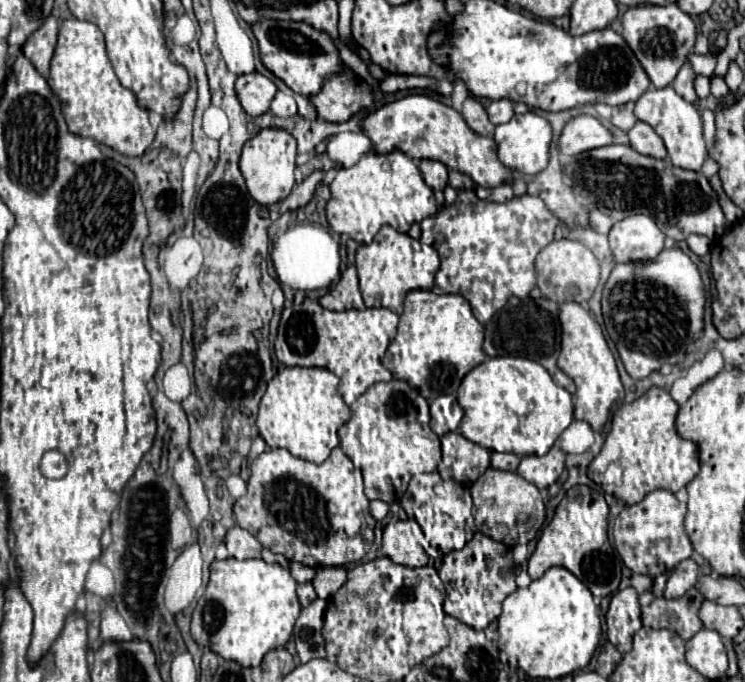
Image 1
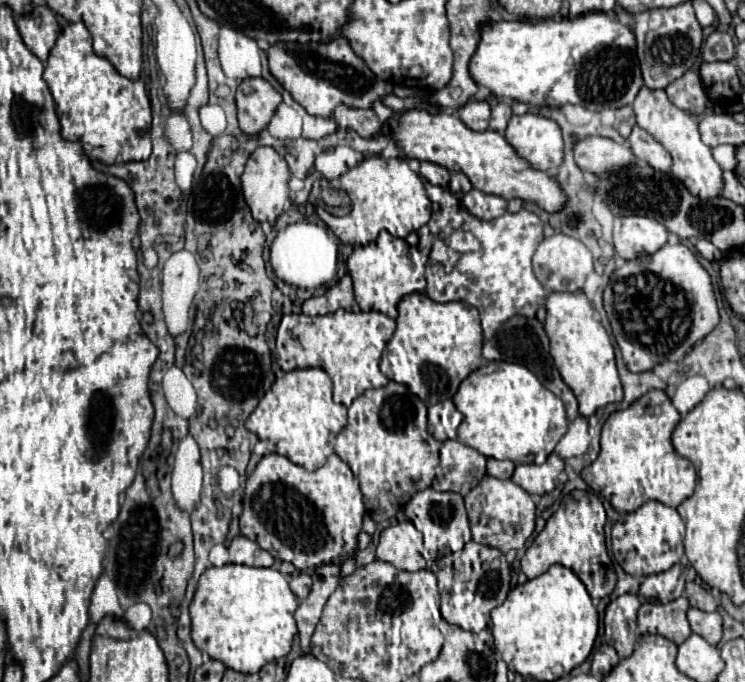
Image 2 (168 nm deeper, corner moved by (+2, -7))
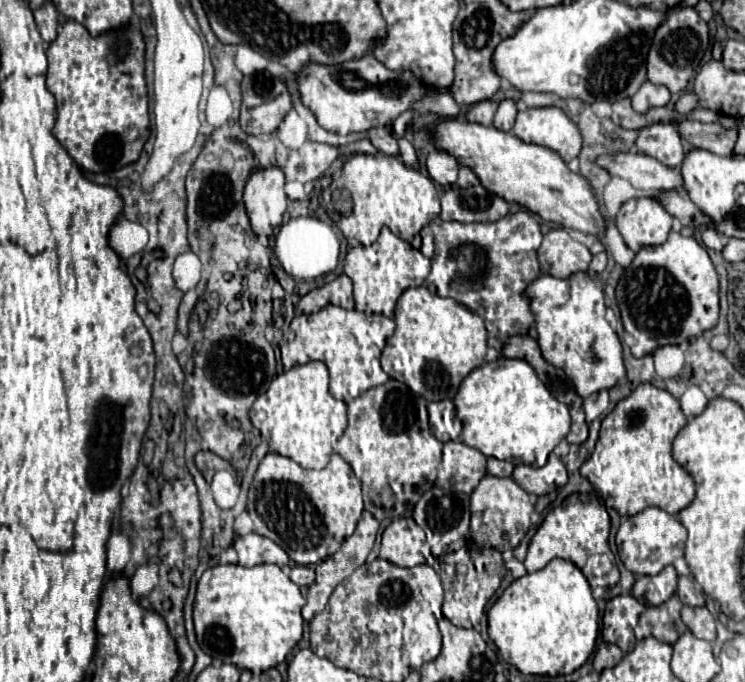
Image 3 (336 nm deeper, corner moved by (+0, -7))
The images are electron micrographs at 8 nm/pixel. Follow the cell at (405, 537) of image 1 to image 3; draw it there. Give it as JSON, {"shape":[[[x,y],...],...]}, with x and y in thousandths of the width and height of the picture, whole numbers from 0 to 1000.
{"shape":[[[533,760],[514,780],[511,818],[522,821],[533,830],[541,830],[541,833],[554,833],[560,827],[573,827],[569,812],[581,814],[581,809],[573,798],[573,783],[569,798],[568,792],[570,792],[570,783],[557,768],[554,760]]]}

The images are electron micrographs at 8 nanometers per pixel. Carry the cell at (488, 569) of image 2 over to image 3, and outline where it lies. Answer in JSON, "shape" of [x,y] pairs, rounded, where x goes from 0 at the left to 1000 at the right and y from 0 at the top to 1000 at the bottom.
{"shape":[[[630,798],[616,809],[605,809],[595,815],[589,824],[592,824],[592,853],[597,862],[595,903],[600,903],[600,909],[608,912],[611,918],[635,921],[651,900],[651,889],[656,877],[667,868],[681,839],[672,812],[664,804],[646,804],[646,801]]]}

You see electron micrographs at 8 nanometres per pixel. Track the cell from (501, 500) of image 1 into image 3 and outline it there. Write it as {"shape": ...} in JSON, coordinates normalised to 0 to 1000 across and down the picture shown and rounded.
{"shape":[[[654,695],[632,721],[632,789],[638,798],[664,804],[670,809],[689,806],[707,783],[713,754],[715,739],[710,733],[710,724],[694,713],[689,701],[667,701]]]}

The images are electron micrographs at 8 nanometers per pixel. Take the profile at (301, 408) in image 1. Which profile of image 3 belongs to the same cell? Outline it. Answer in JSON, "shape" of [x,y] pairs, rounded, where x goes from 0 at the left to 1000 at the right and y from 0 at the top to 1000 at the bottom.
{"shape":[[[428,528],[372,551],[358,575],[342,587],[334,610],[350,642],[361,651],[361,660],[423,689],[439,683],[450,645],[466,628],[466,595],[442,578],[442,543]]]}

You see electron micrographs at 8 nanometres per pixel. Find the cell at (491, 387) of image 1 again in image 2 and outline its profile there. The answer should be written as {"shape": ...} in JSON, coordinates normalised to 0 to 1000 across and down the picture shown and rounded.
{"shape":[[[656,531],[640,545],[632,545],[619,560],[613,578],[608,581],[608,589],[613,601],[624,610],[613,628],[613,645],[630,657],[638,657],[654,672],[686,674],[689,680],[729,680],[764,625],[756,587],[748,584],[742,575],[737,575],[723,560],[723,554],[699,534]]]}

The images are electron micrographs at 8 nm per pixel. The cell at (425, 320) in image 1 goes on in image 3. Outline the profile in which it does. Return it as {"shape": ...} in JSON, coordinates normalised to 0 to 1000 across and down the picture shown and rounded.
{"shape":[[[570,419],[546,422],[538,431],[530,452],[530,475],[530,490],[511,519],[511,540],[573,589],[608,584],[621,554],[651,531],[654,484],[648,466],[605,437],[584,434]]]}

